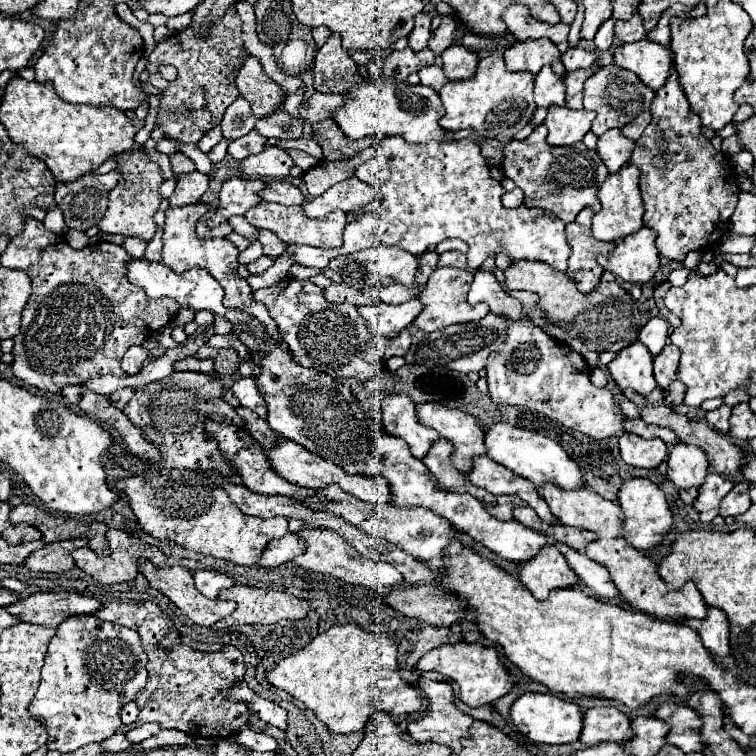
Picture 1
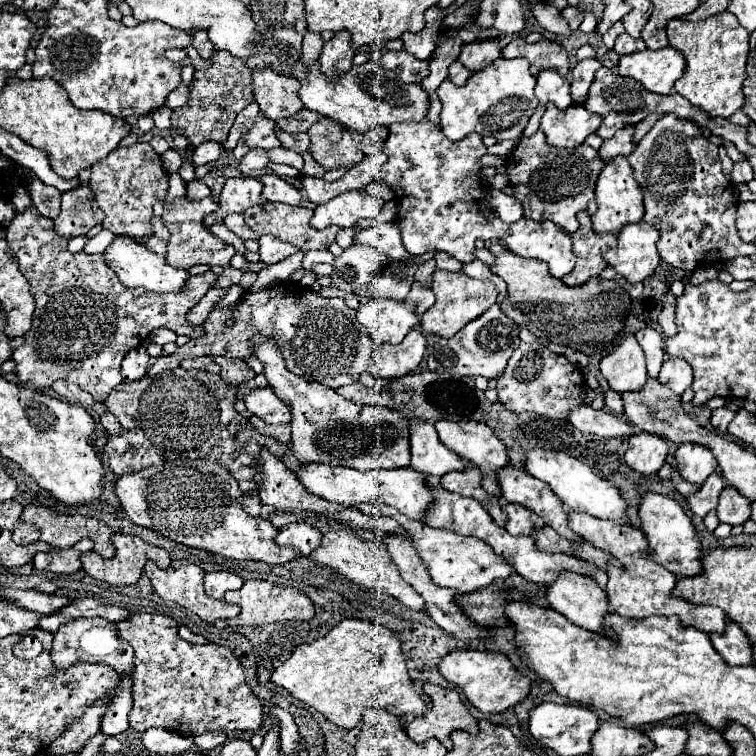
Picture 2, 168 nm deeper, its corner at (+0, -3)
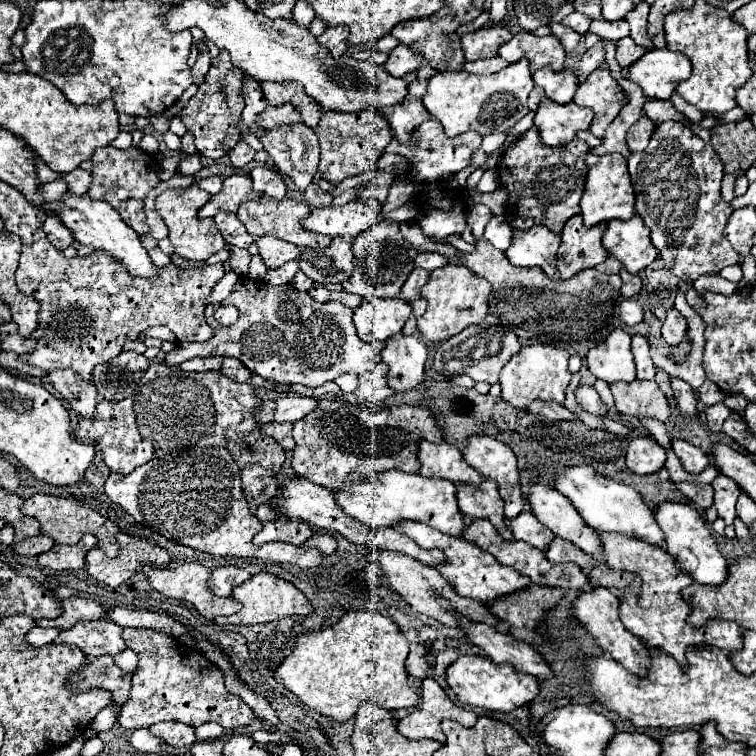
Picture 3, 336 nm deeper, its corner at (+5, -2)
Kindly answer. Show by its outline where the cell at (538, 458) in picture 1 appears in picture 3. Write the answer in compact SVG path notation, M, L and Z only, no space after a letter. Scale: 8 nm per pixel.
M576 465L558 469L554 475L554 489L570 499L580 517L596 531L616 531L630 537L638 537L646 543L662 545L662 531L654 521L654 513L642 501L640 493L628 485L616 483L610 477L596 473L590 465Z

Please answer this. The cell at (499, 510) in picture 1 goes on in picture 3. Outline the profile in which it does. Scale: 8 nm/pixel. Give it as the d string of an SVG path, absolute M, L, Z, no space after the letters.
M522 511L518 517L506 519L506 527L514 533L514 539L526 541L542 551L554 537L554 533L550 533L550 529L546 529L530 511Z

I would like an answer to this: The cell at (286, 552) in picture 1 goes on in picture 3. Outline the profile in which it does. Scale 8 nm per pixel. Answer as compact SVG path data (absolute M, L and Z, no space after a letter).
M278 517L276 521L264 523L264 527L254 535L254 545L262 545L268 541L284 541L292 545L302 545L310 537L312 537L312 529L304 521Z

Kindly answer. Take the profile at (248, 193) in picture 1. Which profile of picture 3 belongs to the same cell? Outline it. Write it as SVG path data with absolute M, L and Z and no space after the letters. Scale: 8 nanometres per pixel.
M232 175L224 179L222 191L212 195L210 201L198 211L198 217L214 217L218 211L228 211L228 213L236 213L238 207L244 201L256 199L258 195L252 189L252 181L248 175Z

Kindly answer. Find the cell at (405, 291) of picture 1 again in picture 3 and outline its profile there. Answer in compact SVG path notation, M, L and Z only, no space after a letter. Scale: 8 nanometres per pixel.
M380 221L376 225L372 225L370 229L366 229L364 233L360 233L354 243L354 273L350 275L350 279L346 279L342 283L344 291L356 293L362 299L376 299L376 297L398 297L402 285L406 283L408 275L412 273L414 265L414 257L418 255L418 249L414 249L410 243L404 241L404 237L400 235L398 225L390 225L388 221Z

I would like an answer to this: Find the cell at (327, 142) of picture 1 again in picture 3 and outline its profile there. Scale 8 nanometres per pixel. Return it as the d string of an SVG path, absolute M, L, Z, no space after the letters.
M366 109L362 113L326 111L322 113L318 125L314 127L314 133L320 139L320 149L322 149L318 171L322 179L330 181L332 185L338 185L342 179L350 175L358 175L372 169L392 139L390 125L386 117L378 113L378 109Z

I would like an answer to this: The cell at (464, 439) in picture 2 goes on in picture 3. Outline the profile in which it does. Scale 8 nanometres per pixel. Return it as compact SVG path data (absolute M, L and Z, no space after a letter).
M470 435L466 439L462 457L472 465L482 477L494 479L498 483L498 493L504 501L504 515L516 517L524 509L524 493L518 483L516 455L502 445L502 441L488 435Z

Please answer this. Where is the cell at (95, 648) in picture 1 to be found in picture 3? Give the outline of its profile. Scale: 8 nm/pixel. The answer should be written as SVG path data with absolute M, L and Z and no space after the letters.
M78 621L72 629L62 629L54 643L70 643L82 649L86 655L102 657L102 655L118 655L126 649L122 641L122 627L112 621Z

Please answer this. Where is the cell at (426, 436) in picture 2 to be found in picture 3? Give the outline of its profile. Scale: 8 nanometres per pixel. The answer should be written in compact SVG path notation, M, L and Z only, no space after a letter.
M420 441L418 443L418 461L420 461L418 475L422 475L422 477L442 477L442 479L448 479L454 483L462 481L462 483L472 483L472 485L478 485L482 481L478 471L474 471L462 459L460 449L444 443L444 441L440 441L440 443Z

